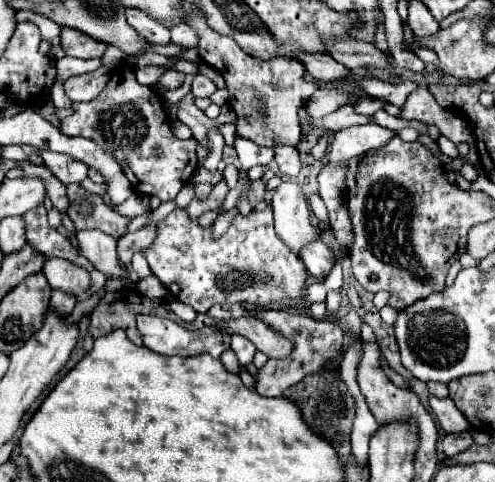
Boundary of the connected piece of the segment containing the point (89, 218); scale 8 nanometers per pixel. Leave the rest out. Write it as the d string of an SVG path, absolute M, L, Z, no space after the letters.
M80 183L66 185L68 191L68 215L76 227L76 231L84 229L100 229L114 239L124 235L128 217L116 213L110 205L102 201L100 195L88 193Z

